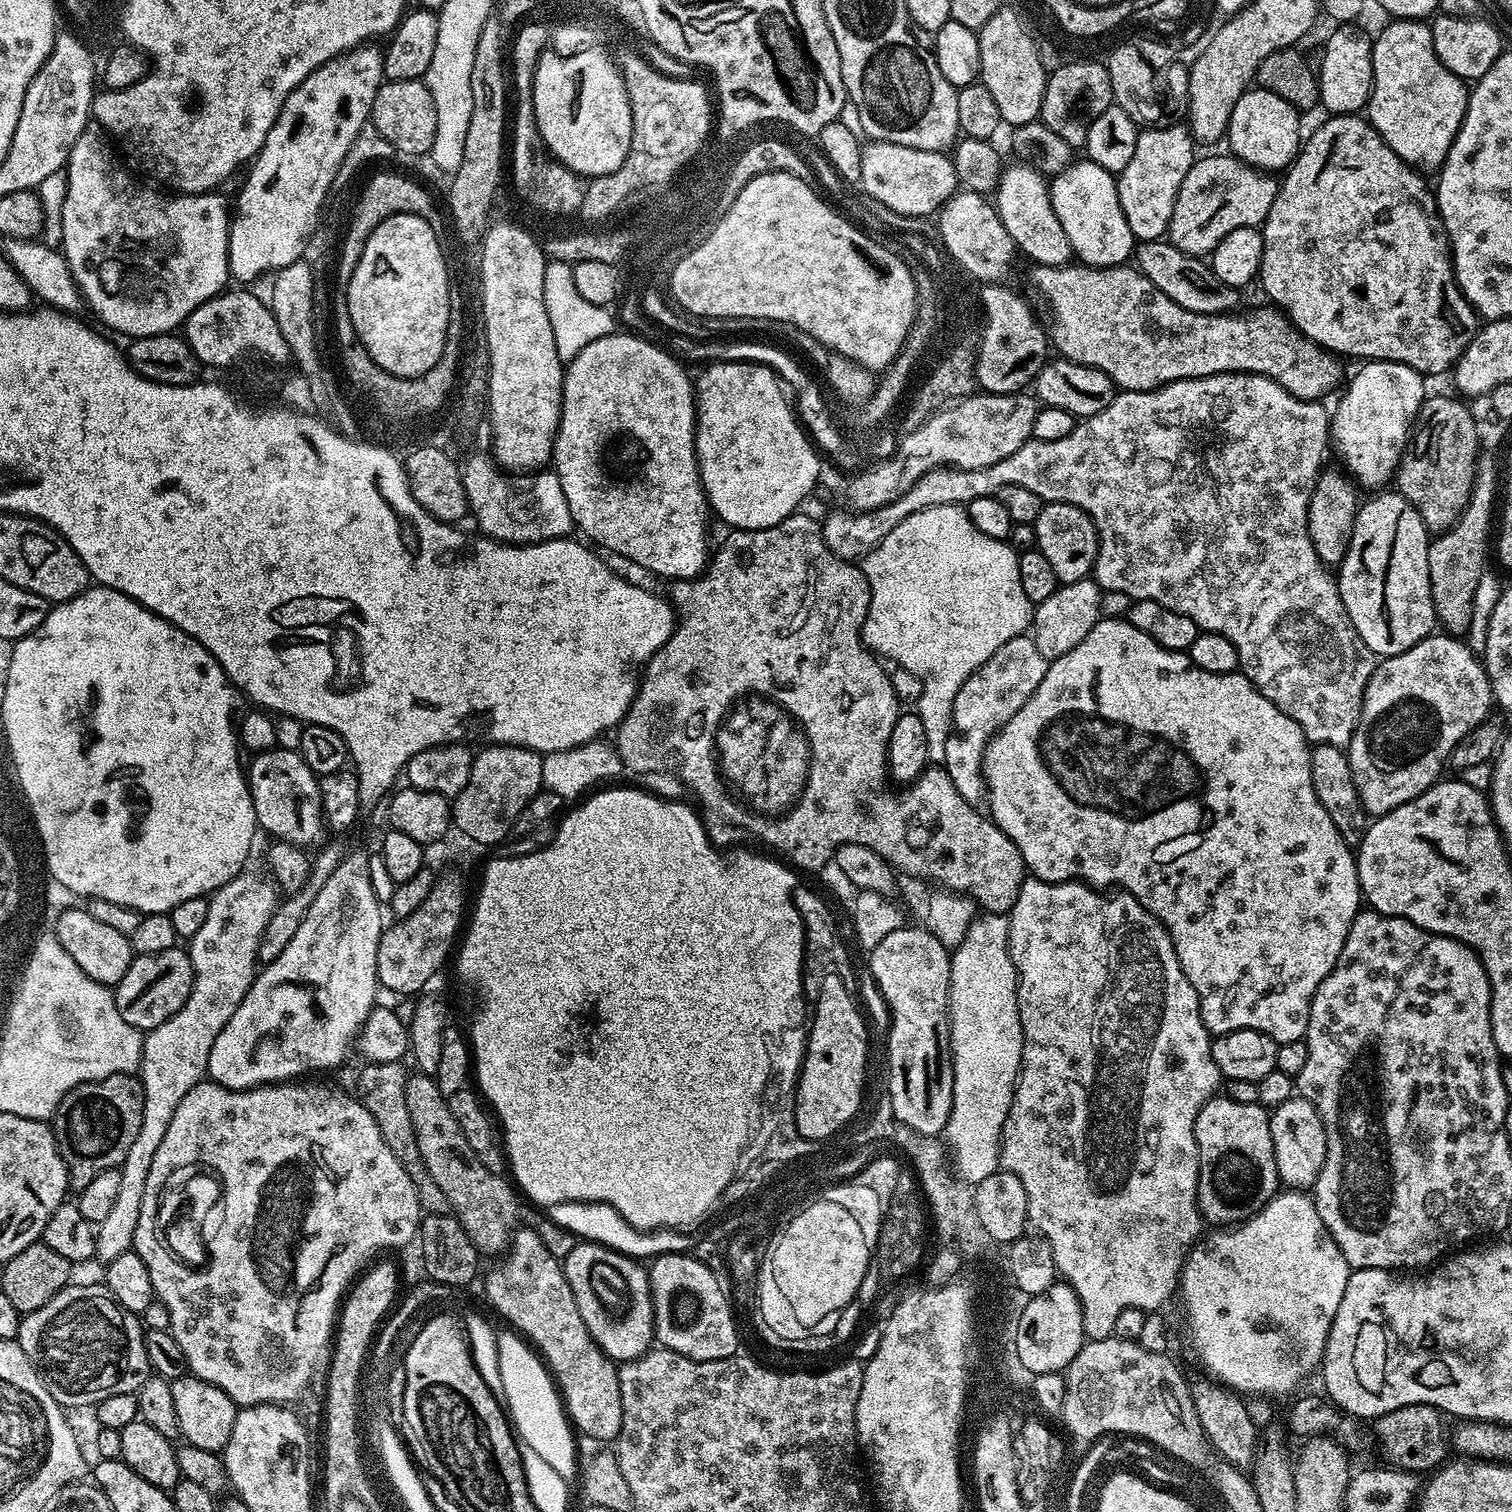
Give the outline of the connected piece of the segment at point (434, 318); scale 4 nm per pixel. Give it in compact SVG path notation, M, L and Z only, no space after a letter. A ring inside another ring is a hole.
M394 214L386 218L370 234L365 250L354 268L348 284L350 322L364 349L392 376L414 378L426 374L442 358L447 340L448 315L450 314L450 283L446 254L440 249L440 240L432 229L432 220L414 214Z

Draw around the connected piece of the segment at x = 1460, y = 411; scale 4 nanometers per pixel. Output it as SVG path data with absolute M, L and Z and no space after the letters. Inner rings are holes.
M1455 395L1425 399L1424 405L1416 415L1415 425L1410 433L1408 447L1400 457L1400 467L1394 477L1395 487L1400 495L1405 496L1418 510L1422 522L1428 527L1429 533L1439 534L1453 528L1464 513L1468 499L1472 497L1472 488L1476 485L1476 455L1482 452L1478 430L1471 416L1469 405L1463 399L1455 400Z

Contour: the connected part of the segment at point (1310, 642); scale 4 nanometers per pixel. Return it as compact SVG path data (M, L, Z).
M1223 372L1217 376L1203 376L1193 380L1179 380L1173 384L1164 384L1149 392L1121 391L1106 410L1081 419L1076 429L1066 438L1058 438L1058 442L1042 442L1031 439L1023 444L1010 458L1002 458L1002 462L994 462L994 466L986 466L978 470L966 470L943 466L931 468L918 482L914 482L896 501L870 511L836 510L830 513L821 523L824 541L834 554L844 560L857 561L862 550L876 548L878 542L902 522L902 518L910 518L910 514L918 514L918 510L926 510L930 506L946 506L959 504L967 506L974 498L995 496L1002 486L1026 486L1026 490L1034 490L1040 499L1054 504L1069 504L1078 506L1090 518L1098 534L1098 554L1094 579L1104 592L1117 591L1129 596L1132 602L1137 600L1153 600L1162 602L1162 606L1170 606L1170 610L1178 610L1178 614L1186 614L1196 623L1200 632L1217 632L1230 642L1234 642L1234 650L1238 650L1238 662L1246 678L1250 678L1257 690L1282 714L1294 718L1298 726L1302 726L1302 734L1309 745L1329 744L1347 749L1350 738L1358 726L1358 718L1364 701L1364 691L1374 674L1378 663L1376 653L1362 642L1358 630L1354 630L1354 622L1350 622L1350 614L1346 614L1346 606L1340 597L1339 583L1334 579L1329 569L1314 554L1314 546L1308 533L1308 507L1312 491L1320 477L1324 464L1324 451L1330 448L1330 412L1324 409L1323 403L1314 400L1299 400L1294 398L1278 382L1265 376L1254 376L1250 372Z

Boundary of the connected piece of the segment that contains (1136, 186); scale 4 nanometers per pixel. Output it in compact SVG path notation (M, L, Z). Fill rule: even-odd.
M1183 123L1164 127L1148 126L1140 132L1130 163L1126 170L1119 172L1116 182L1122 214L1126 214L1126 222L1137 241L1158 240L1167 233L1182 178L1186 178L1194 163L1194 141L1187 127Z

